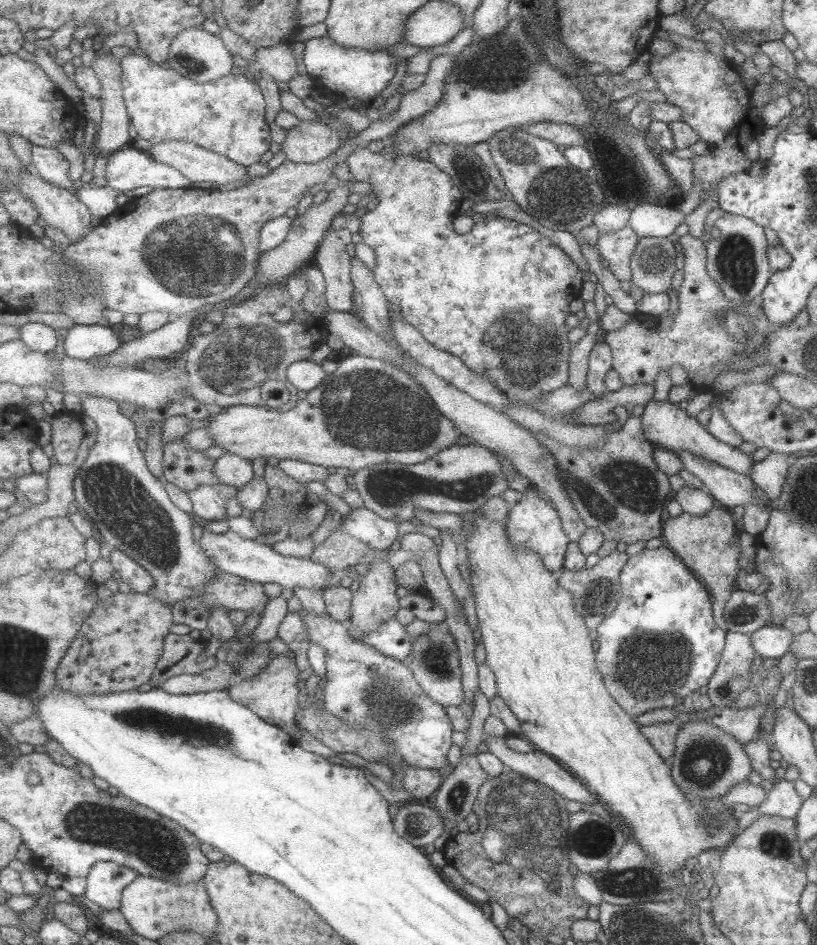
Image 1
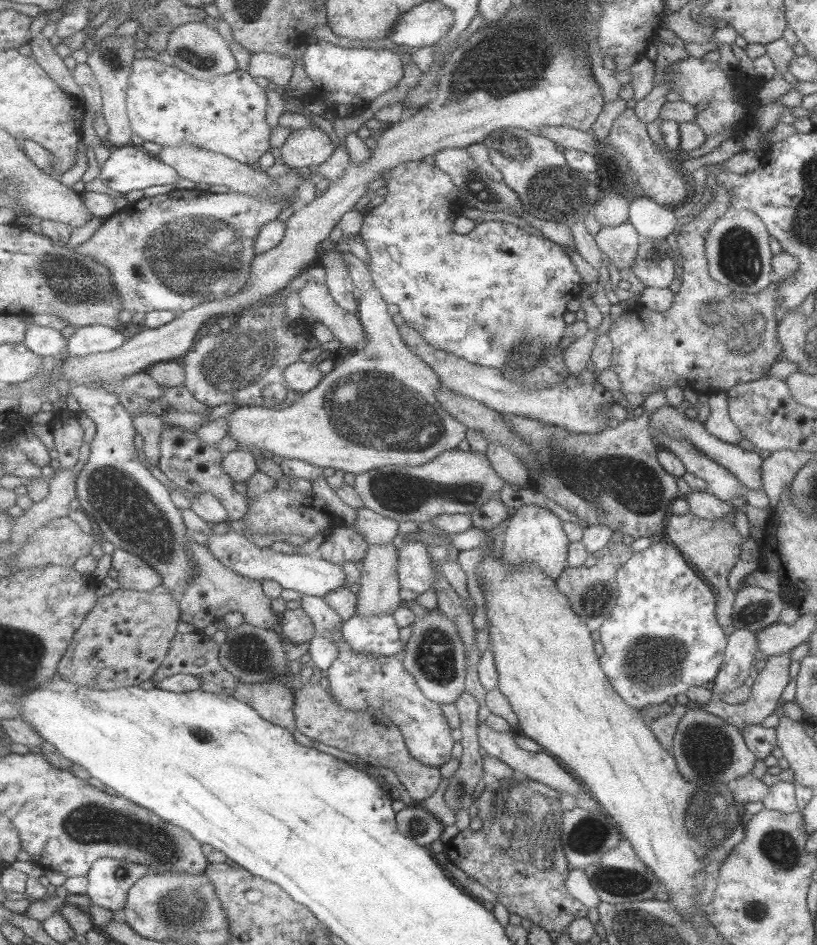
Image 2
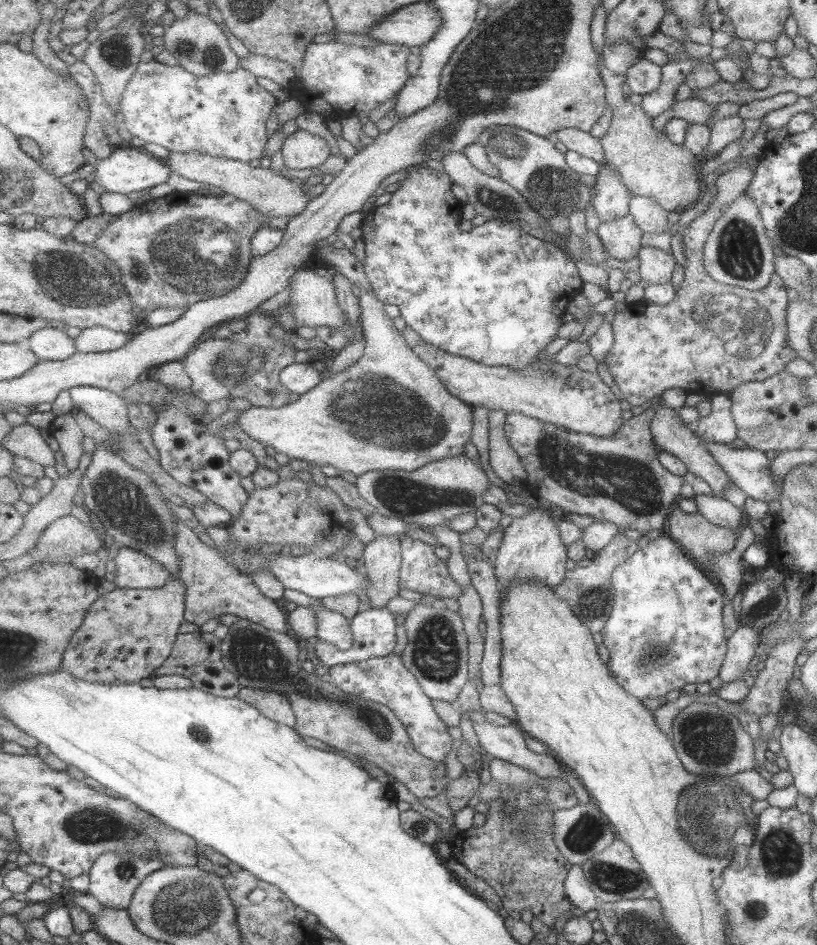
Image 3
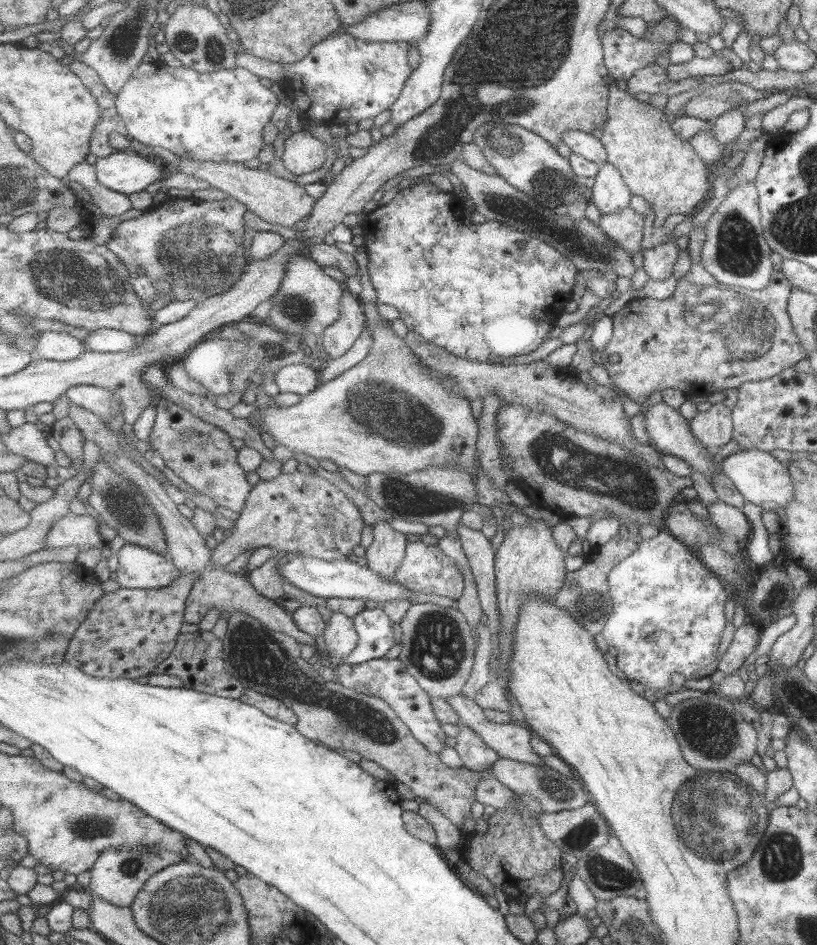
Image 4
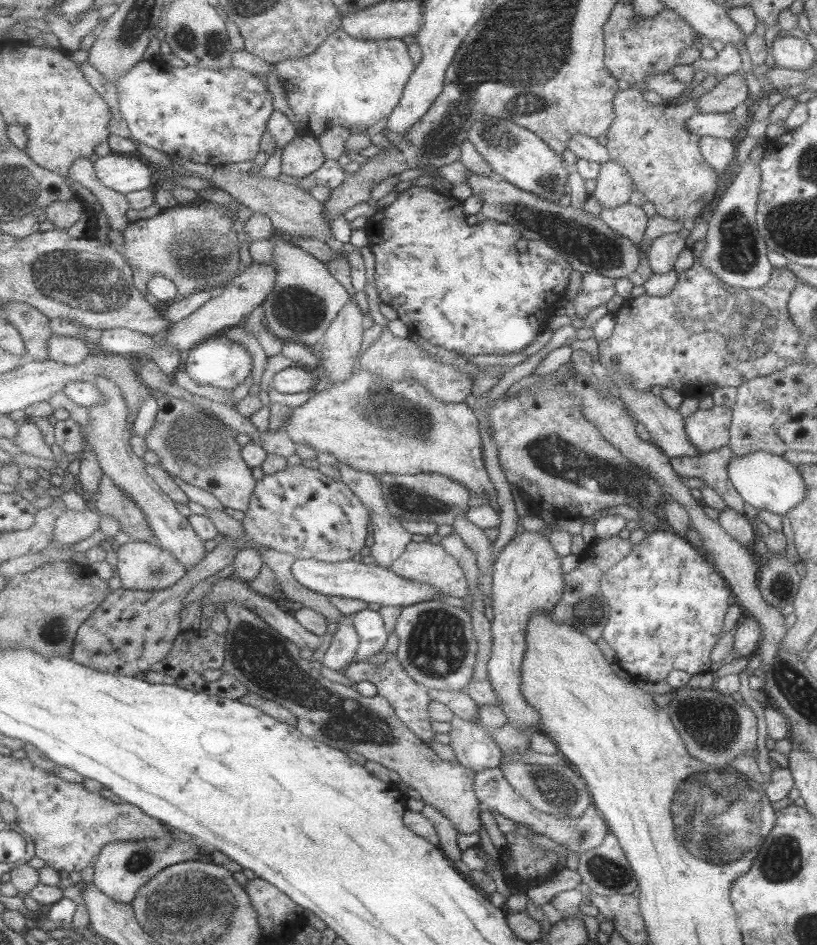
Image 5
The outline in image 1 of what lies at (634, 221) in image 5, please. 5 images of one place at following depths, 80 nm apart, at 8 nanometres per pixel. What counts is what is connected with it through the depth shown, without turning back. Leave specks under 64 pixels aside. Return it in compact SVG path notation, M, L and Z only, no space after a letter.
M626 225L617 232L599 234L596 242L599 255L609 265L608 271L618 282L630 280L629 258L639 237Z

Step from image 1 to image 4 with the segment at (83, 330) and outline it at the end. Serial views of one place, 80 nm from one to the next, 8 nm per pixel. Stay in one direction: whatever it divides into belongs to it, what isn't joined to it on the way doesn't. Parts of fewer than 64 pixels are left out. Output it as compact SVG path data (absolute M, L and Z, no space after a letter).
M101 329L89 332L84 340L87 351L95 352L123 352L137 348L143 338L121 330Z

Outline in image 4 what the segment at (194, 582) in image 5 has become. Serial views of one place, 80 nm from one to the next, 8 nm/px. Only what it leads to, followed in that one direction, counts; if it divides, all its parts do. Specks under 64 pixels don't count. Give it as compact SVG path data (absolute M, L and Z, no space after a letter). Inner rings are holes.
M298 471L285 473L269 482L260 481L254 485L245 508L235 521L235 528L227 533L226 539L213 550L212 561L219 566L229 564L239 554L259 547L271 547L277 553L299 553L303 556L322 558L328 561L352 558L355 548L361 544L363 523L367 523L359 507L330 480L317 472L302 474ZM182 574L162 589L120 587L105 593L77 629L65 661L95 678L137 680L153 674L153 670L171 657L176 648L183 622L186 622L186 602L193 585L189 574Z

